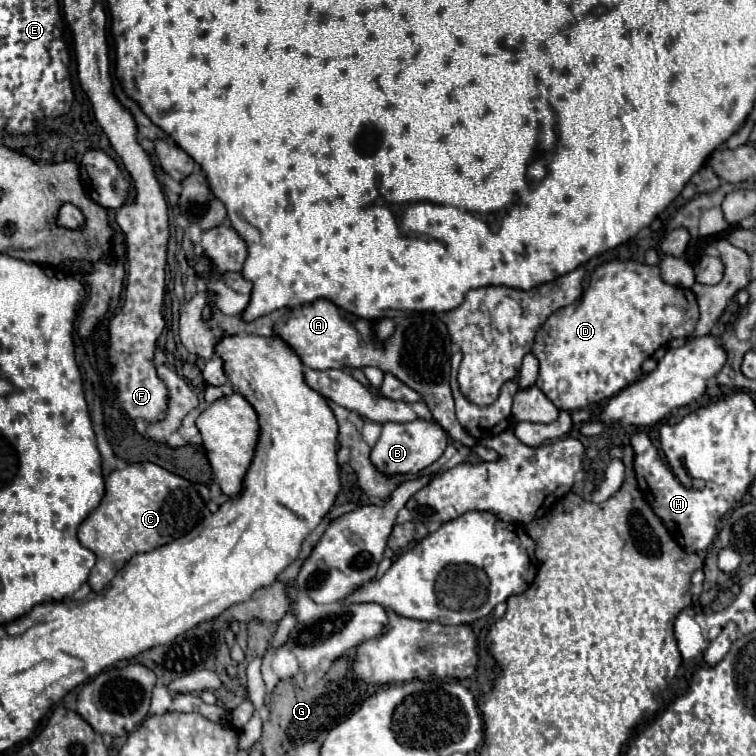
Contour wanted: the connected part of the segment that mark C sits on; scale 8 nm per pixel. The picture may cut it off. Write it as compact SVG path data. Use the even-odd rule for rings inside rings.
M148 461L112 470L103 464L106 493L100 505L78 527L80 545L96 555L96 565L88 577L92 591L102 591L132 555L152 551L190 533L204 519L208 501L202 485L190 483Z

